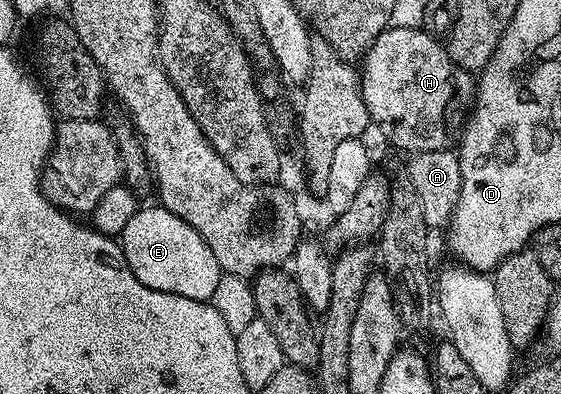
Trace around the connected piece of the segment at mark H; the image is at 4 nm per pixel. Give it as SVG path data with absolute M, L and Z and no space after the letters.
M397 25L377 35L361 58L363 98L371 116L371 125L387 136L389 144L404 149L407 155L452 148L474 102L476 78L468 70L457 68L446 48L436 38L423 32L422 28L406 29L403 25Z

